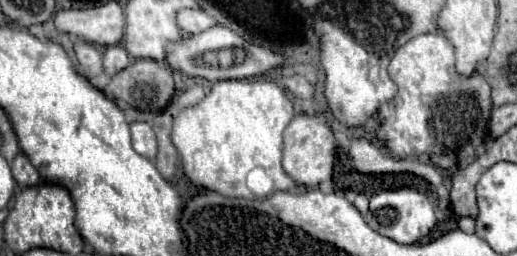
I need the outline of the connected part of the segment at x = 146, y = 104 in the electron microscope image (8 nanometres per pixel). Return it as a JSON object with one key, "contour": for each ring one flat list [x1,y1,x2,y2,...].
{"contour":[[137,59,111,77,109,91,115,99,123,99,135,109,153,111,167,107,175,93,175,85,171,69,153,59]]}

